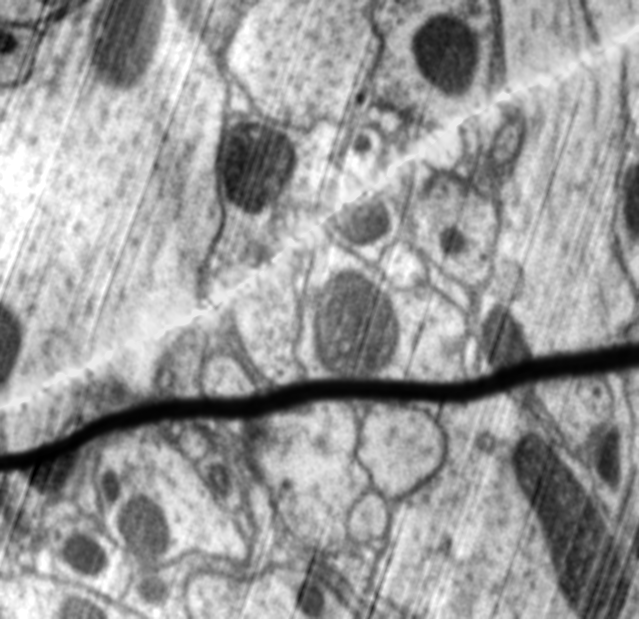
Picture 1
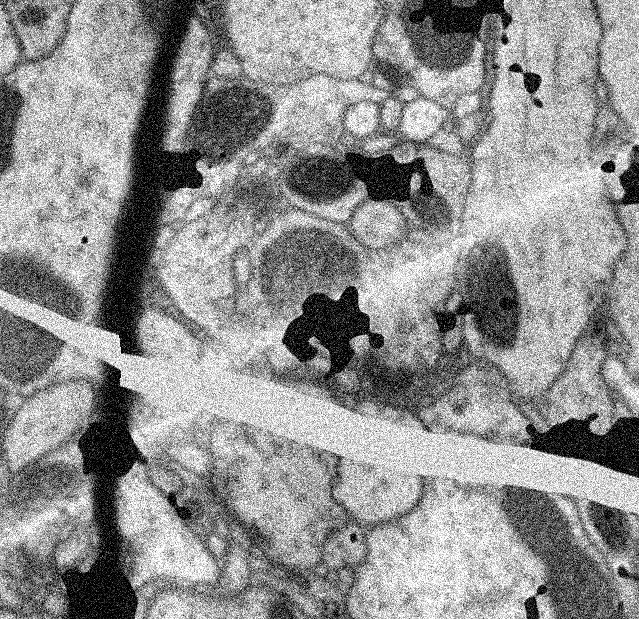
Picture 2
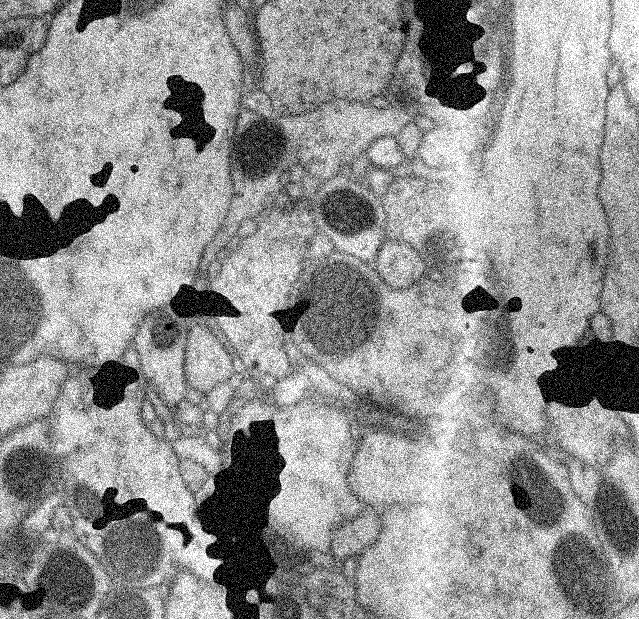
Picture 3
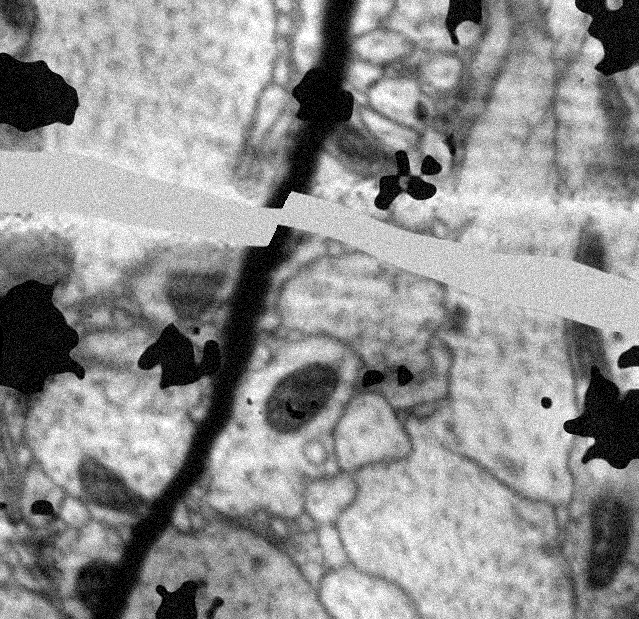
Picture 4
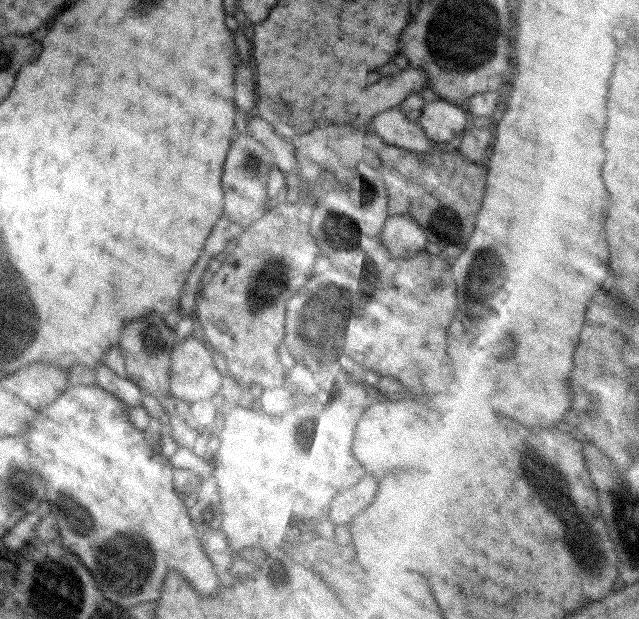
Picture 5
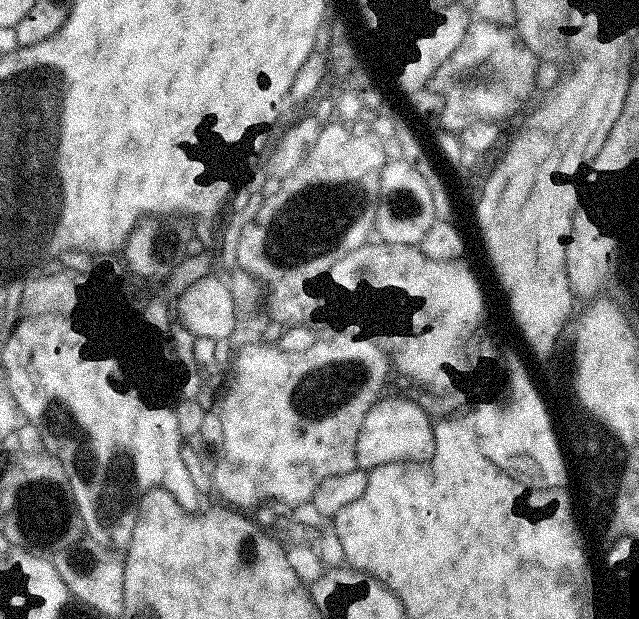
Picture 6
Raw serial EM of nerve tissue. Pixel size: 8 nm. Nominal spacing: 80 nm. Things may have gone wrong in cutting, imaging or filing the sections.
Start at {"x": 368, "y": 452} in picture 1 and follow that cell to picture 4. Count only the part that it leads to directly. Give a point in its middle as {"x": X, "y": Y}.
{"x": 369, "y": 433}

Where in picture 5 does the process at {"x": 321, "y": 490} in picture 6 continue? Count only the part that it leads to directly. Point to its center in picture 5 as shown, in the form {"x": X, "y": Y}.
{"x": 354, "y": 500}

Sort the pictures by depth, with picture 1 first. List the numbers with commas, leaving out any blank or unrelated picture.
1, 2, 3, 5, 6, 4

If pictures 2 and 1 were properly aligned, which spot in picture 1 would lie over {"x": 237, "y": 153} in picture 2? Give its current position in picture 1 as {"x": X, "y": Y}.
{"x": 265, "y": 196}

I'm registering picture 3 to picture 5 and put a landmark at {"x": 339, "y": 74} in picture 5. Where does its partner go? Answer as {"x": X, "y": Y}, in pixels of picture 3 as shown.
{"x": 347, "y": 55}

